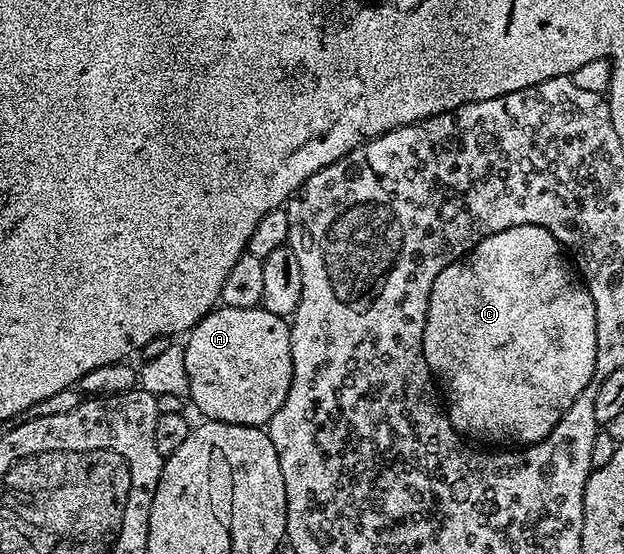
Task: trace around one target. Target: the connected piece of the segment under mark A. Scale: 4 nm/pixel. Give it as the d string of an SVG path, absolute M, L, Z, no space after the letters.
M217 307L213 309L212 312L206 314L202 320L190 330L186 340L183 342L184 358L186 359L186 375L190 379L188 397L190 398L191 404L192 401L196 404L197 411L201 413L199 416L210 421L221 421L222 423L230 423L231 425L267 426L269 419L278 411L278 407L282 407L282 403L286 403L286 395L292 386L292 352L290 351L291 334L292 330L289 322L285 320L285 318L274 315L262 307L254 309L251 309L250 307Z

